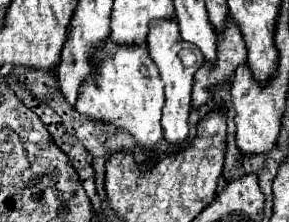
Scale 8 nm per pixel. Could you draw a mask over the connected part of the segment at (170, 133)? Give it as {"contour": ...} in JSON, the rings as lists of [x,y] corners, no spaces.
{"contour":[[[155,19],[149,23],[147,33],[147,49],[151,59],[157,63],[161,71],[161,79],[165,83],[165,107],[163,107],[163,133],[165,139],[173,145],[179,145],[189,135],[189,109],[191,109],[191,87],[193,87],[193,75],[195,71],[205,63],[201,57],[201,51],[195,45],[189,45],[187,41],[181,41],[177,19]]]}

